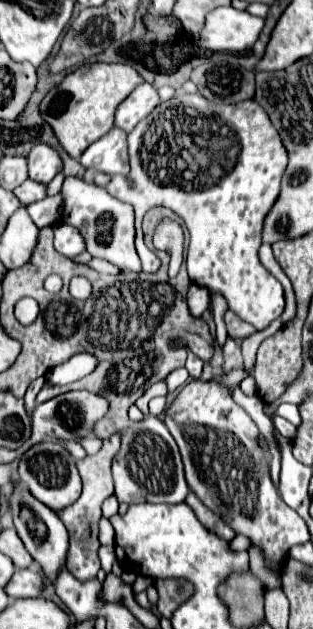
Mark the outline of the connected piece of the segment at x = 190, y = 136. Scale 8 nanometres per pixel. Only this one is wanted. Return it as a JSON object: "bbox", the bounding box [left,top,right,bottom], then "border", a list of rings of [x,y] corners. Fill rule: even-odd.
{"bbox":[115,94,289,330],"border":[[[181,94],[175,100],[161,102],[135,126],[135,130],[129,134],[129,162],[131,172],[123,176],[123,180],[115,180],[115,198],[135,208],[135,246],[143,272],[157,270],[157,256],[143,244],[143,212],[153,206],[171,208],[179,218],[183,218],[191,236],[187,250],[189,278],[209,292],[221,292],[229,302],[229,310],[237,312],[257,330],[267,328],[275,318],[279,318],[285,306],[283,286],[259,262],[259,246],[263,242],[263,218],[271,212],[275,198],[279,198],[279,184],[283,170],[287,168],[289,154],[279,138],[279,132],[267,118],[267,112],[255,100],[213,104],[201,94]]]}

